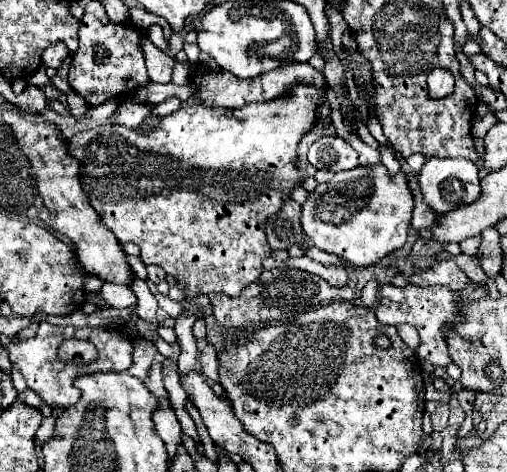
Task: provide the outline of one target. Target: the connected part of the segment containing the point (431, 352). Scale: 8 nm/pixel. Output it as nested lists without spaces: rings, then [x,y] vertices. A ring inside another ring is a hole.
[[[387,283],[379,289],[379,303],[375,307],[375,317],[383,325],[401,325],[401,323],[413,325],[421,337],[421,345],[417,349],[419,359],[423,359],[435,367],[437,365],[445,367],[451,363],[447,343],[443,337],[443,323],[457,321],[457,319],[461,319],[461,315],[459,315],[459,297],[455,293],[451,293],[447,287],[415,287],[415,285],[409,285],[409,287],[401,289],[401,287]]]

